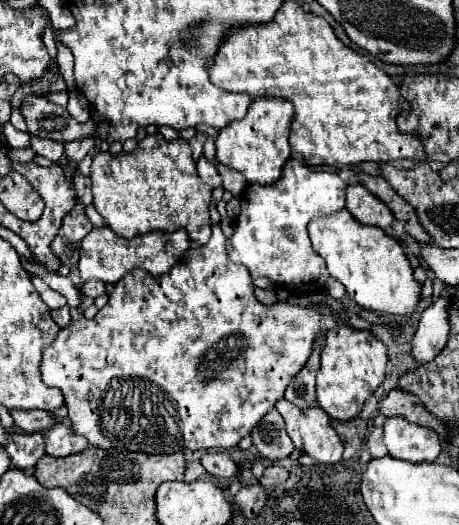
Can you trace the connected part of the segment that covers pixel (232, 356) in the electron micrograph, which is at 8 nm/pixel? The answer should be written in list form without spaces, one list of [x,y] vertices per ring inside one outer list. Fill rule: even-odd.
[[[220,224],[212,226],[212,236],[210,236],[208,244],[204,244],[200,250],[188,250],[182,256],[182,260],[172,266],[172,270],[168,274],[150,276],[146,270],[140,270],[140,268],[130,270],[130,274],[126,274],[118,284],[114,284],[112,294],[108,294],[108,304],[104,308],[100,308],[98,316],[94,316],[92,320],[84,318],[79,307],[81,291],[69,277],[50,272],[44,265],[30,262],[24,256],[22,256],[22,262],[24,262],[26,272],[37,275],[50,288],[67,299],[72,316],[70,324],[58,332],[56,340],[42,354],[42,364],[40,364],[42,382],[46,386],[56,386],[56,388],[62,390],[64,402],[68,406],[68,418],[72,422],[74,432],[84,436],[92,446],[98,446],[98,448],[104,448],[104,450],[106,448],[118,448],[118,450],[124,448],[124,450],[130,450],[130,452],[170,454],[170,452],[180,452],[184,448],[188,448],[188,450],[204,450],[204,448],[226,448],[228,450],[228,448],[234,448],[244,436],[250,434],[254,424],[264,414],[268,414],[274,408],[274,404],[284,396],[284,390],[290,384],[290,380],[294,378],[294,374],[298,370],[302,370],[302,366],[306,364],[318,332],[322,332],[320,312],[316,312],[312,308],[296,306],[296,304],[290,304],[290,302],[276,302],[276,304],[266,306],[266,304],[256,300],[254,282],[252,282],[246,266],[238,266],[238,264],[228,260],[226,236],[224,236]]]

